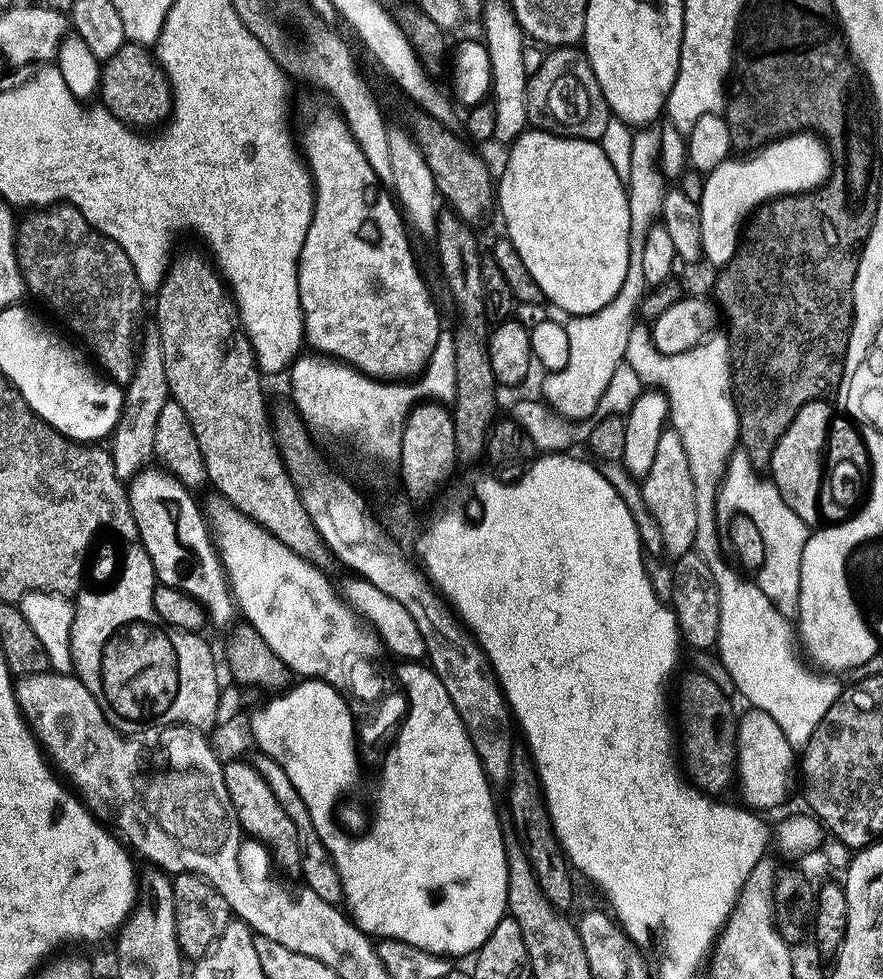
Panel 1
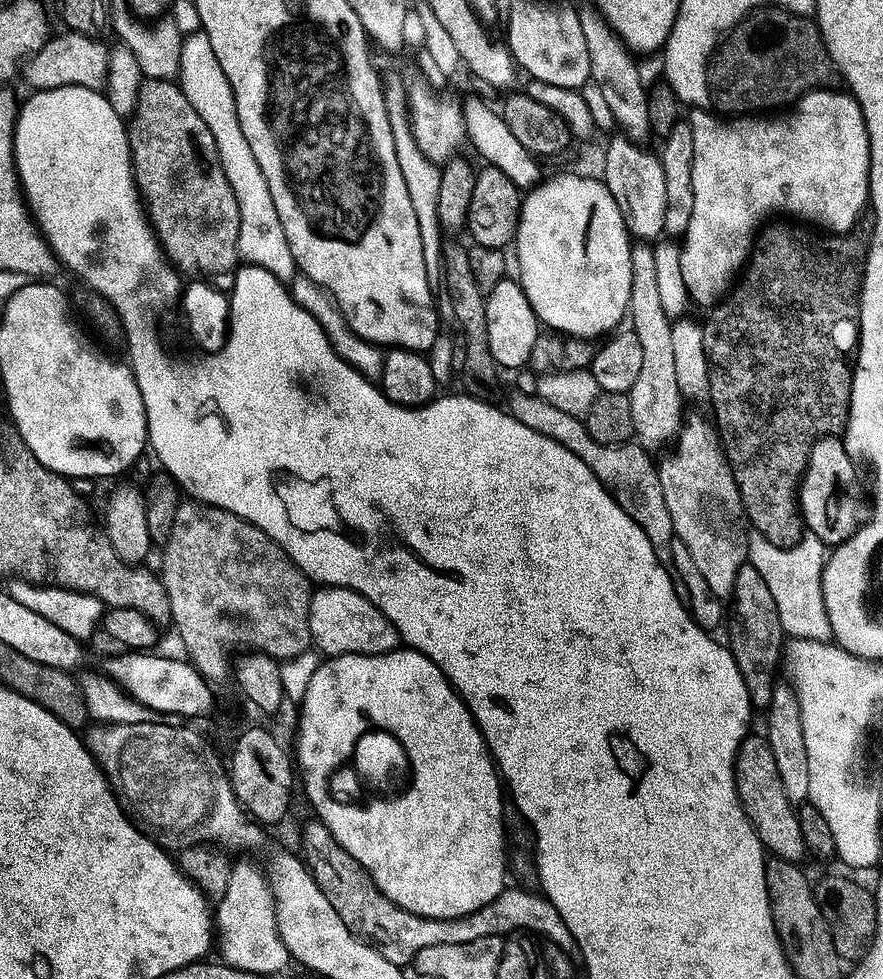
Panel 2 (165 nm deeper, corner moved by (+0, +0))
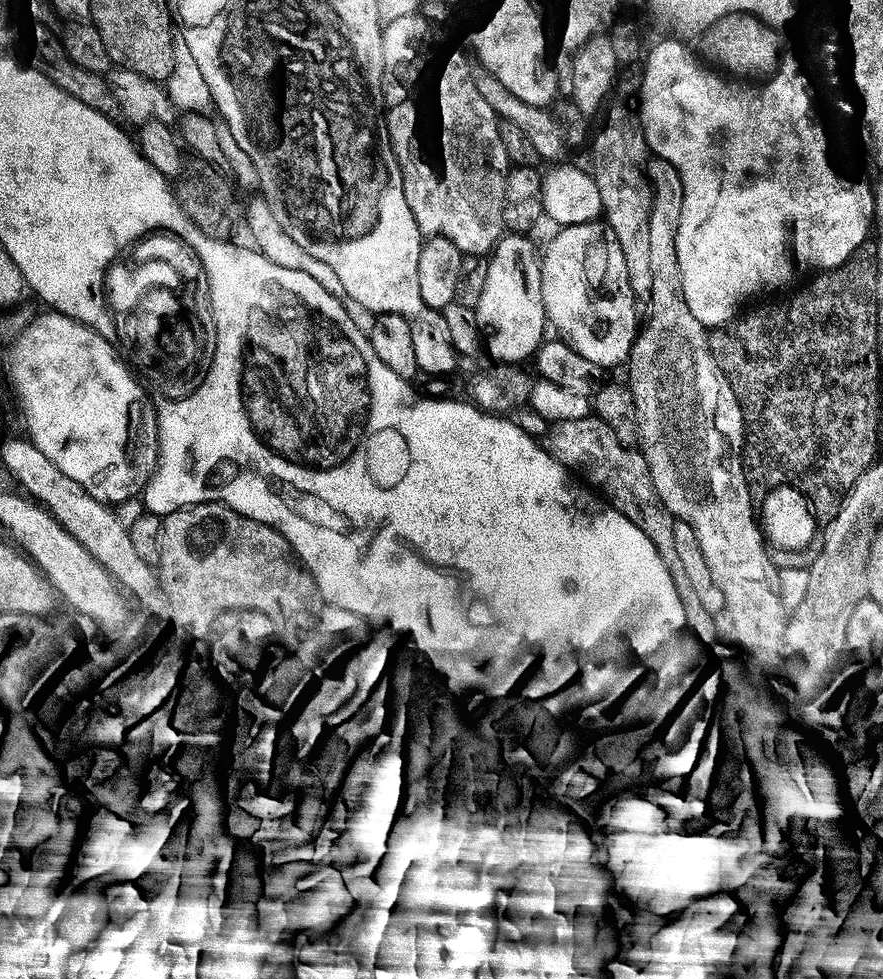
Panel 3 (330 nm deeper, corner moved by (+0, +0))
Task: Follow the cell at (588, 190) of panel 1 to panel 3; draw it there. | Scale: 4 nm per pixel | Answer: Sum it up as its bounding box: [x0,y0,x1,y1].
[542,222,638,370]

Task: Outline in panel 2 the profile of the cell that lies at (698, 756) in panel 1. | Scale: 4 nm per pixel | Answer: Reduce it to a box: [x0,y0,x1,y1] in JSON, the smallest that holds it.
[736,738,809,864]

